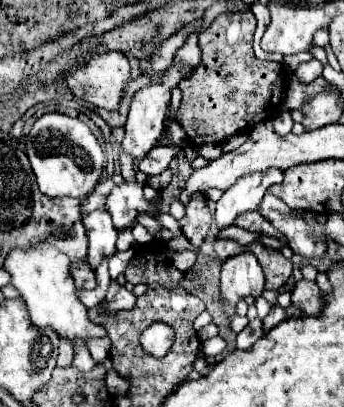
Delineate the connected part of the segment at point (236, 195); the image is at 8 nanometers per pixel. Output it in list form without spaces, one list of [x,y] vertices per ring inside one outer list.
[[[266,169],[240,177],[216,203],[216,223],[220,229],[228,227],[236,215],[244,211],[256,211],[266,189],[274,183],[281,183],[284,173],[280,169]]]

